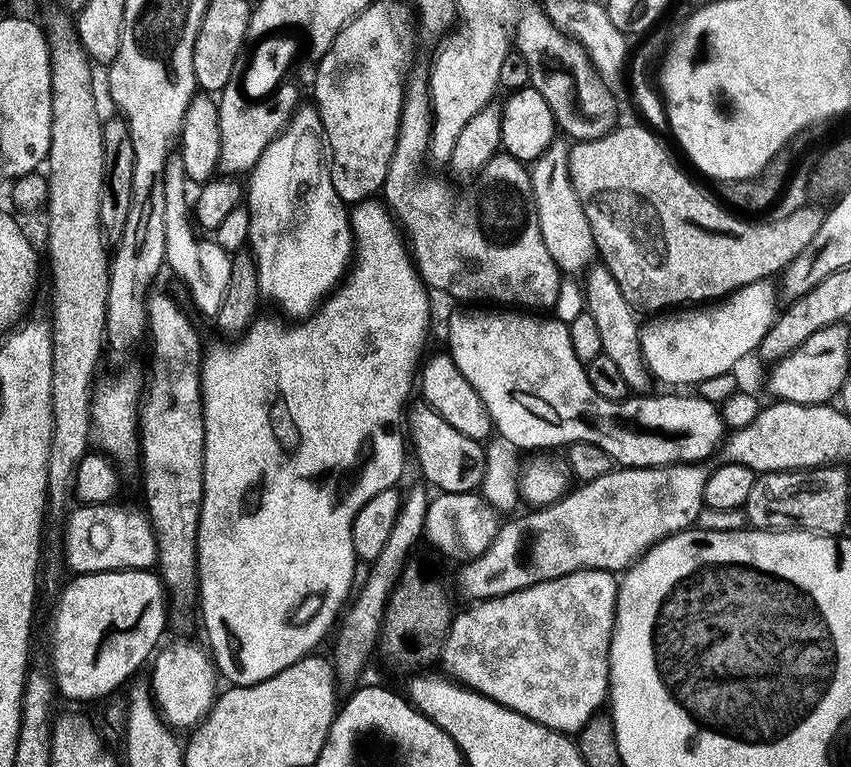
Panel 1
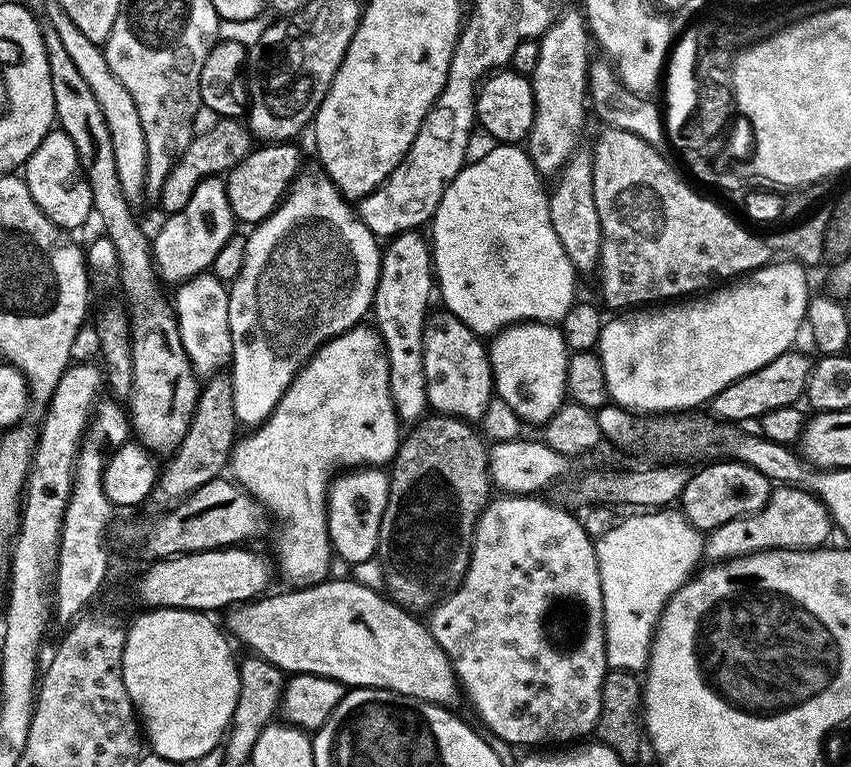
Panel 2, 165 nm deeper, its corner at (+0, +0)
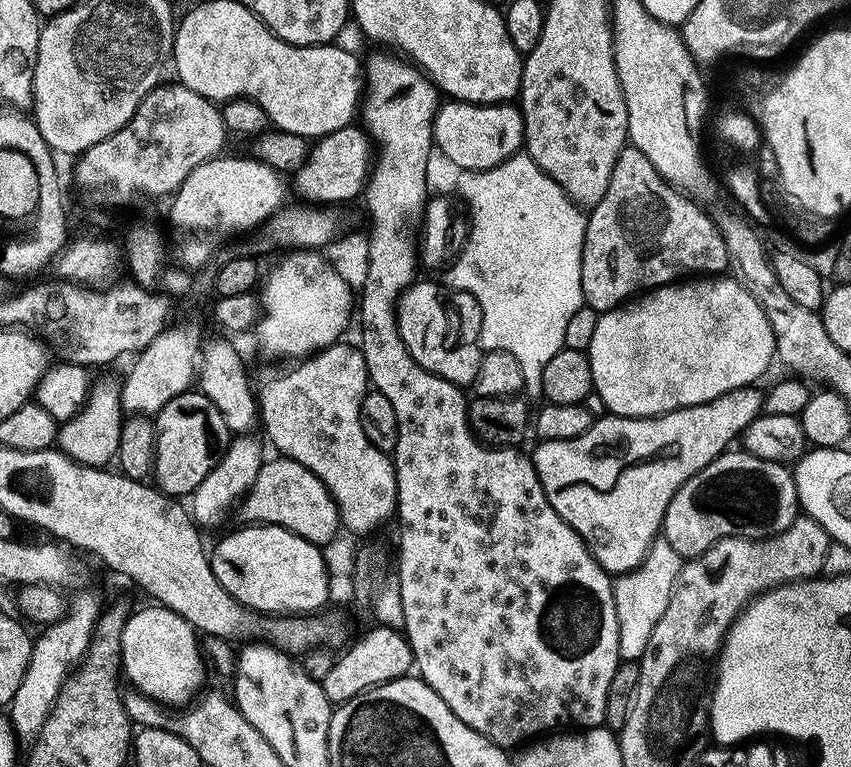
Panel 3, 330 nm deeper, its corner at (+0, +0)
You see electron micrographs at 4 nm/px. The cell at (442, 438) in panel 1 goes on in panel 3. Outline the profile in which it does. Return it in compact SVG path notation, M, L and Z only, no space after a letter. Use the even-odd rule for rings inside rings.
M756 386L735 388L718 398L714 398L710 402L686 406L673 412L664 412L660 416L618 416L615 414L604 414L601 420L600 417L593 419L590 430L586 430L586 434L578 434L578 438L570 438L569 440L540 440L537 443L536 452L533 451L531 453L532 465L536 468L540 485L544 487L544 493L550 502L550 506L554 506L556 513L583 538L585 546L588 547L589 554L609 574L632 572L644 561L644 555L648 553L648 548L652 545L652 541L657 539L664 522L664 515L676 491L696 472L700 472L707 464L717 460L722 453L729 451L731 444L728 443L732 439L735 441L746 430L748 424L754 422L764 412L765 393L763 391L759 392L758 389L759 387Z

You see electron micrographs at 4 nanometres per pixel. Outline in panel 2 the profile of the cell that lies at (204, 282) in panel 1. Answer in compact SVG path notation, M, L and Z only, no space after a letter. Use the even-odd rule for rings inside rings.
M211 274L192 276L175 289L174 315L180 330L182 346L190 358L197 377L209 378L223 373L232 359L230 310L225 281Z

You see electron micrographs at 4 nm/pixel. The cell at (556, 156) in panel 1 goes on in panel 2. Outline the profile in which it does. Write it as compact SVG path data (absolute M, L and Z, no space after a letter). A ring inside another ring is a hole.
M579 7L568 8L559 13L556 19L538 38L540 49L538 50L538 62L534 67L530 79L532 93L534 94L534 122L532 131L528 133L526 151L528 156L540 174L552 172L559 173L564 164L581 147L580 131L584 128L584 108L586 112L586 97L589 95L589 65L588 44L590 45L590 33L586 23L586 17Z

